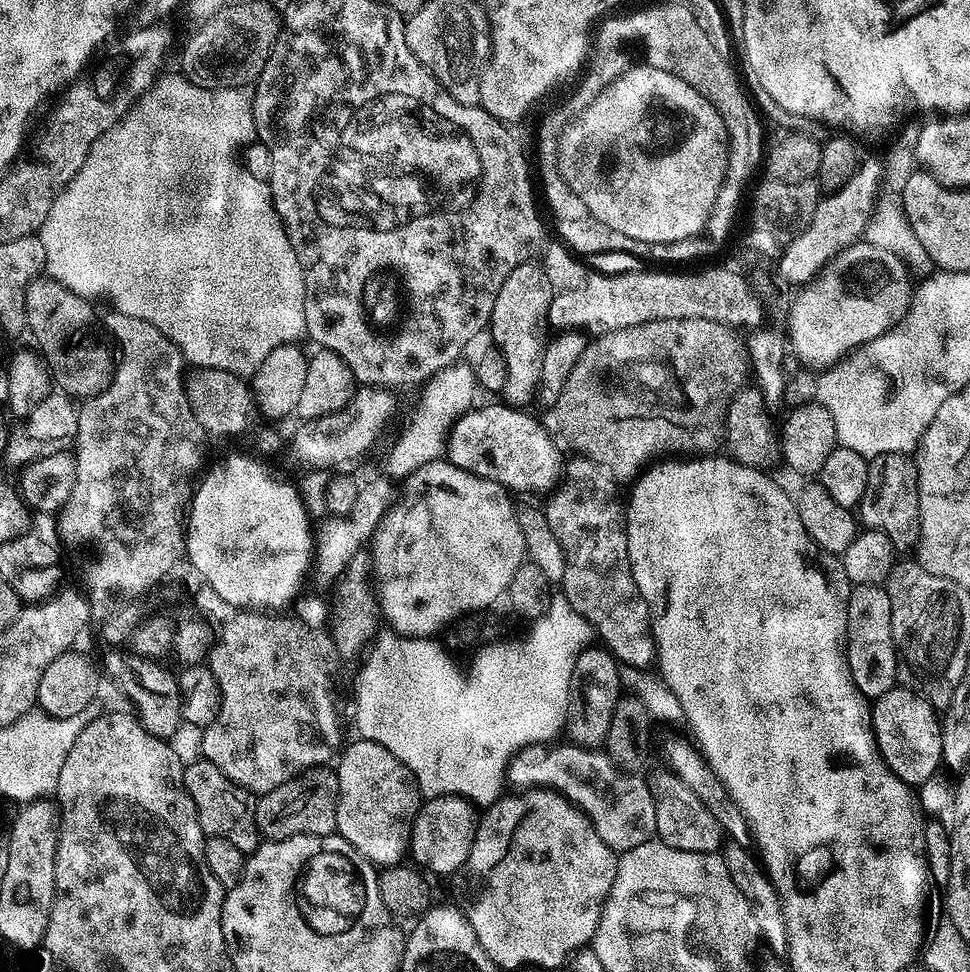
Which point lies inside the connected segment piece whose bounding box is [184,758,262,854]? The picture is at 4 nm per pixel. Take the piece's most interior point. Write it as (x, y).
(224, 810)

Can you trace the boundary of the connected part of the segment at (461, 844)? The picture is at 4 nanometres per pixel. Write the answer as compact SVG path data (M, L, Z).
M434 796L425 799L412 824L410 856L417 860L415 863L425 873L433 872L436 876L459 873L472 849L477 823L478 816L473 805L460 796Z

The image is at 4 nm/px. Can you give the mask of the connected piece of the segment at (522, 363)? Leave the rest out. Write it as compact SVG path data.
M525 262L514 266L494 298L494 310L490 321L491 342L494 348L504 356L506 362L506 384L502 396L509 405L528 406L533 403L539 386L546 337L544 330L548 326L547 310L554 295L554 284L547 280L541 265Z

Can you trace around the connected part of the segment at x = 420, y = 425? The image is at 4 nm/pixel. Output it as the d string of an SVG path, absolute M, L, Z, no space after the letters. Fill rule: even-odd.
M457 362L440 372L435 372L419 389L420 401L408 420L408 425L400 432L400 437L392 444L388 457L384 460L383 475L388 478L407 478L432 460L441 459L446 448L448 431L452 423L471 412L477 403L476 370L471 363ZM476 400L476 401L475 401Z

